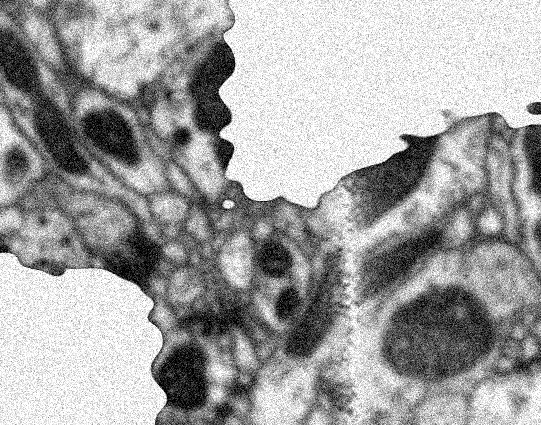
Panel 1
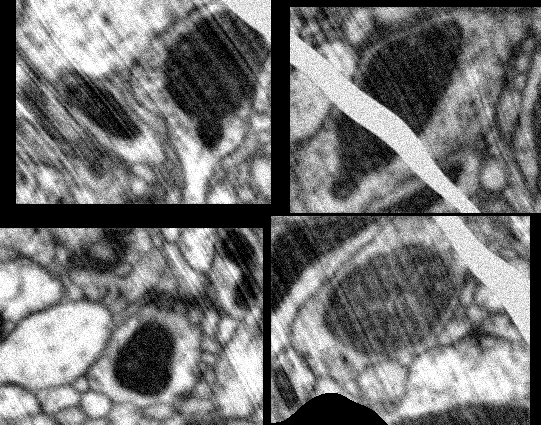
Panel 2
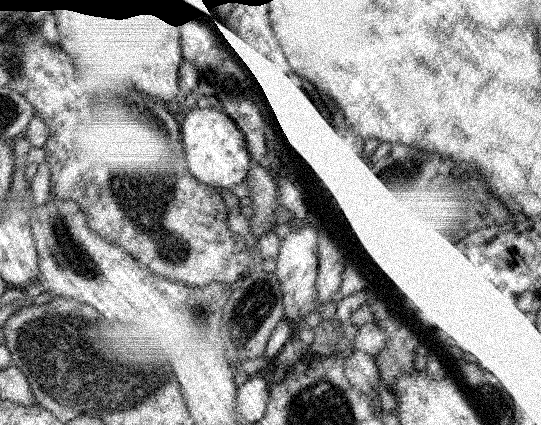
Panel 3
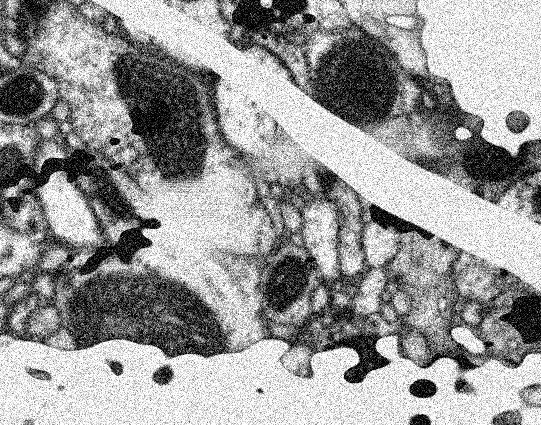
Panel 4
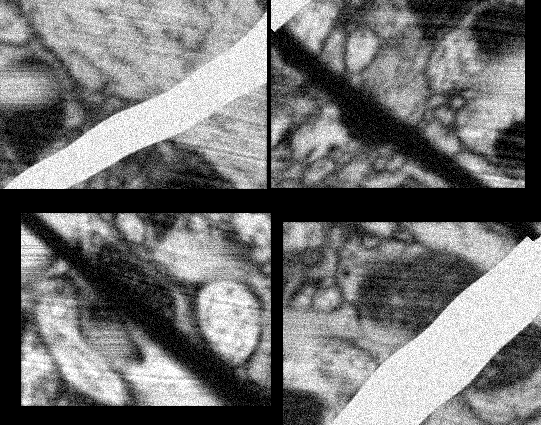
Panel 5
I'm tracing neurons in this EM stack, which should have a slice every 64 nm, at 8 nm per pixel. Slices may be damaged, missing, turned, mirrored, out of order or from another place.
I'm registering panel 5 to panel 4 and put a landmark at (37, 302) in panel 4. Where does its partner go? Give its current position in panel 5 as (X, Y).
(319, 281)

